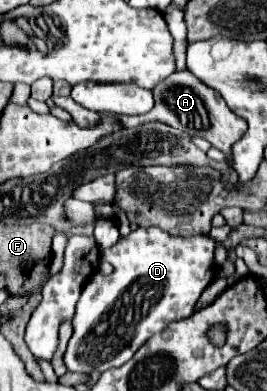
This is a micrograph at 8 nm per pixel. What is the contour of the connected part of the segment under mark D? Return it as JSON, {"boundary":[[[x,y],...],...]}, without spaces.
{"boundary":[[[156,226],[138,228],[126,238],[120,238],[112,248],[102,250],[102,260],[110,262],[114,272],[108,276],[94,274],[84,286],[76,304],[76,314],[72,320],[74,334],[64,354],[66,368],[72,372],[106,372],[110,368],[122,366],[150,336],[162,332],[170,322],[190,318],[200,294],[216,280],[214,240],[208,234],[170,236]]]}

